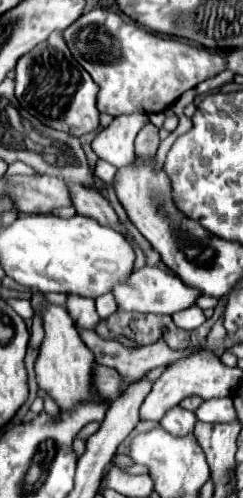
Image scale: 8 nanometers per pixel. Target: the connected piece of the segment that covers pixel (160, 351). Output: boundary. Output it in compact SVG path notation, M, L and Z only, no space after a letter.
M76 325L76 329L78 329L82 341L86 343L86 347L94 353L96 363L114 367L126 379L126 383L134 383L140 377L144 377L150 369L160 367L160 365L166 367L172 361L176 361L182 355L188 355L192 351L192 349L172 351L164 341L158 341L158 343L146 345L146 347L128 349L118 341L100 339L92 329L84 329L80 325Z

